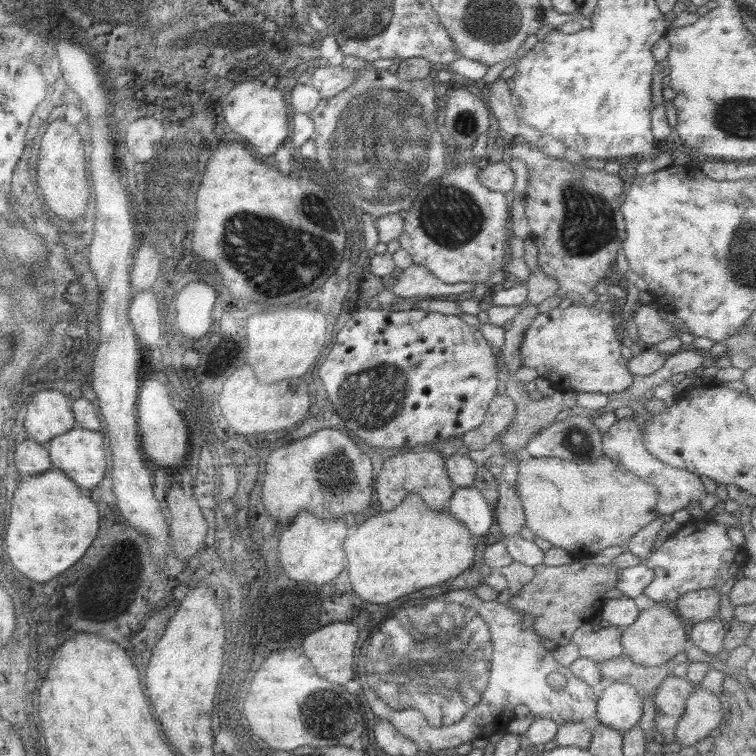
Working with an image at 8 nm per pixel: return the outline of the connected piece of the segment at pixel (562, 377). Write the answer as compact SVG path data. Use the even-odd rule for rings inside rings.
M597 303L538 312L521 337L518 348L520 362L549 382L553 391L619 394L634 378L627 370L626 351L615 327L610 311L601 311Z

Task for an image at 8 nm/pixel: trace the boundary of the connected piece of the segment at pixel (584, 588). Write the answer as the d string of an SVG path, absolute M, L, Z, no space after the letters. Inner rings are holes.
M588 559L572 560L561 566L545 566L543 563L533 567L534 575L512 597L507 599L515 610L527 613L533 618L532 629L543 641L549 641L556 647L567 644L572 632L583 623L589 623L590 618L599 614L603 593L615 586L618 581L620 568L609 565L597 565L588 562Z

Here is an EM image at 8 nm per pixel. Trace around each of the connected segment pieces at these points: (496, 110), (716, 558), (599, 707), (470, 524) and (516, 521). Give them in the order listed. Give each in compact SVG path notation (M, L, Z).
M503 79L493 81L486 87L488 89L486 104L488 111L490 116L497 120L499 132L507 146L521 132L518 125L520 119L516 112L516 99L511 95L511 91Z
M698 507L691 511L690 517L667 540L664 540L656 549L652 550L644 560L644 565L654 571L654 578L642 590L643 596L647 596L658 603L662 601L674 601L679 595L689 591L701 589L719 589L729 578L733 577L737 570L747 561L746 553L739 545L732 544L725 533L727 526L712 522L709 511L705 512Z
M615 682L605 684L596 700L597 722L623 733L637 724L642 714L642 700L629 684Z
M473 487L455 488L448 500L448 513L471 534L479 538L489 530L493 516L489 504Z
M502 479L498 482L497 488L498 499L494 515L499 532L504 537L519 536L519 531L525 527L525 521L516 490L513 485Z

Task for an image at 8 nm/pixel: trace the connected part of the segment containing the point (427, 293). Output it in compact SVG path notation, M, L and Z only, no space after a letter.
M411 263L403 269L388 294L392 299L402 300L410 296L423 299L443 299L447 296L473 290L474 285L468 282L447 284L431 276L422 266Z

